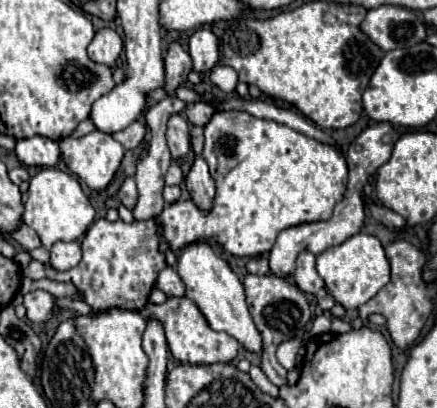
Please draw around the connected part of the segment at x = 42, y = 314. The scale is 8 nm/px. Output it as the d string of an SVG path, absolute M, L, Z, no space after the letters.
M36 289L24 295L24 307L28 311L28 319L34 323L44 323L54 309L54 297L48 291Z

